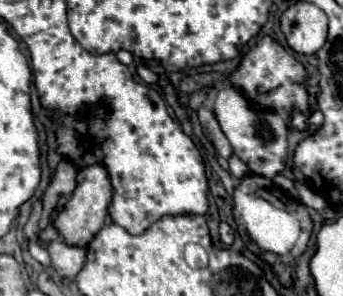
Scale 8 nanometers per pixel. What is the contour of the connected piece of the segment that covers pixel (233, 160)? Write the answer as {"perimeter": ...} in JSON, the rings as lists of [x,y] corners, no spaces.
{"perimeter":[[[232,154],[232,156],[228,158],[228,162],[230,162],[230,174],[236,176],[236,178],[242,178],[242,176],[246,176],[246,174],[250,172],[248,166],[246,166],[236,154]]]}

